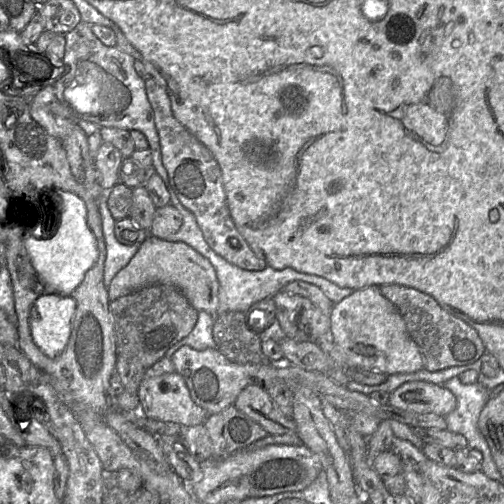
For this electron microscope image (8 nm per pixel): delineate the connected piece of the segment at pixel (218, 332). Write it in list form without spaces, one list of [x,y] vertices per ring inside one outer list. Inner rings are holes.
[[[229,311],[215,316],[213,339],[228,360],[238,364],[268,362],[261,350],[261,339],[247,324],[245,312]]]

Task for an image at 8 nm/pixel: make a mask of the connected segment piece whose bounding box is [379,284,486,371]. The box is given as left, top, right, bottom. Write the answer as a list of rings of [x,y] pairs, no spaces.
[[[396,284],[382,285],[379,288],[381,294],[400,312],[410,337],[422,354],[424,369],[439,371],[472,364],[485,353],[486,348],[477,331],[465,321],[442,309],[432,296]]]

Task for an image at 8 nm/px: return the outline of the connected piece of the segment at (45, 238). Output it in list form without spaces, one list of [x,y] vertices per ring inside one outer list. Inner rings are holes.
[[[54,190],[54,194],[52,202],[59,202],[60,206],[60,226],[56,230],[41,231],[39,238],[24,231],[23,245],[32,265],[42,278],[59,294],[71,295],[96,262],[97,243],[87,224],[85,202],[76,193]]]

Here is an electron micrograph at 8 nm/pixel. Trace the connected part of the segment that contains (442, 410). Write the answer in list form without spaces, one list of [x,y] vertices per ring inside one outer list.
[[[426,381],[405,382],[390,393],[388,403],[402,410],[434,413],[442,417],[457,406],[451,391]]]

